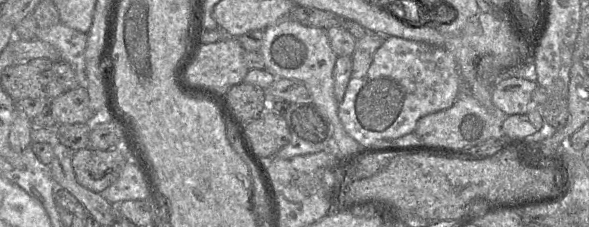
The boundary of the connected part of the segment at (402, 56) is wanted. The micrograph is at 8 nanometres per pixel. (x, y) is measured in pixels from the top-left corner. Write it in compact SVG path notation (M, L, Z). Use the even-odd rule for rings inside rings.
M390 36L385 39L384 43L376 51L373 62L370 65L367 73L360 78L352 77L350 79L346 92L344 94L344 97L338 106L339 118L346 132L351 137L353 137L360 145L367 146L367 145L372 145L373 143L379 140L396 139L403 135L414 132L416 129L418 120L422 118L423 116L450 108L455 102L455 100L457 99L461 91L461 84L462 83L461 83L461 77L458 70L458 63L455 57L453 56L453 54L451 54L450 52L448 52L447 50L443 48L436 47L424 42L406 40L403 38Z

